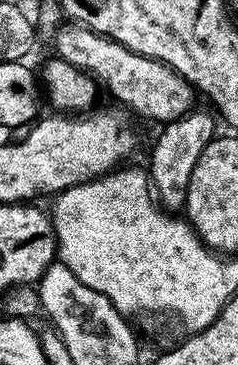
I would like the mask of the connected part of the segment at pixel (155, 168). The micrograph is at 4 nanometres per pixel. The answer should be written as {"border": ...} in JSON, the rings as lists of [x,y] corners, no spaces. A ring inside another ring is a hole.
{"border":[[[191,110],[180,118],[165,124],[150,149],[150,165],[148,172],[150,184],[155,191],[159,204],[169,212],[179,212],[186,204],[186,187],[191,179],[192,168],[197,159],[203,153],[204,147],[212,141],[216,135],[215,114],[211,110]]]}

